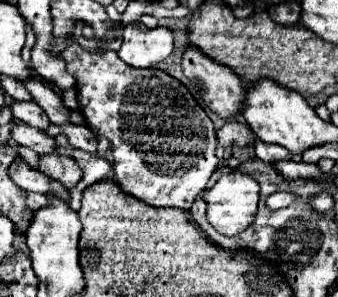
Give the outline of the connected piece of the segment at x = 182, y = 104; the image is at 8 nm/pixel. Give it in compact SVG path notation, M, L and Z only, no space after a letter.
M70 38L62 58L66 62L66 70L76 78L80 110L86 118L86 126L98 136L106 136L110 140L116 184L120 184L120 188L130 196L136 196L154 208L188 210L192 202L206 192L206 184L220 164L216 158L216 128L188 88L162 70L128 68L128 64L124 64L112 50L104 54L86 52L74 38Z

